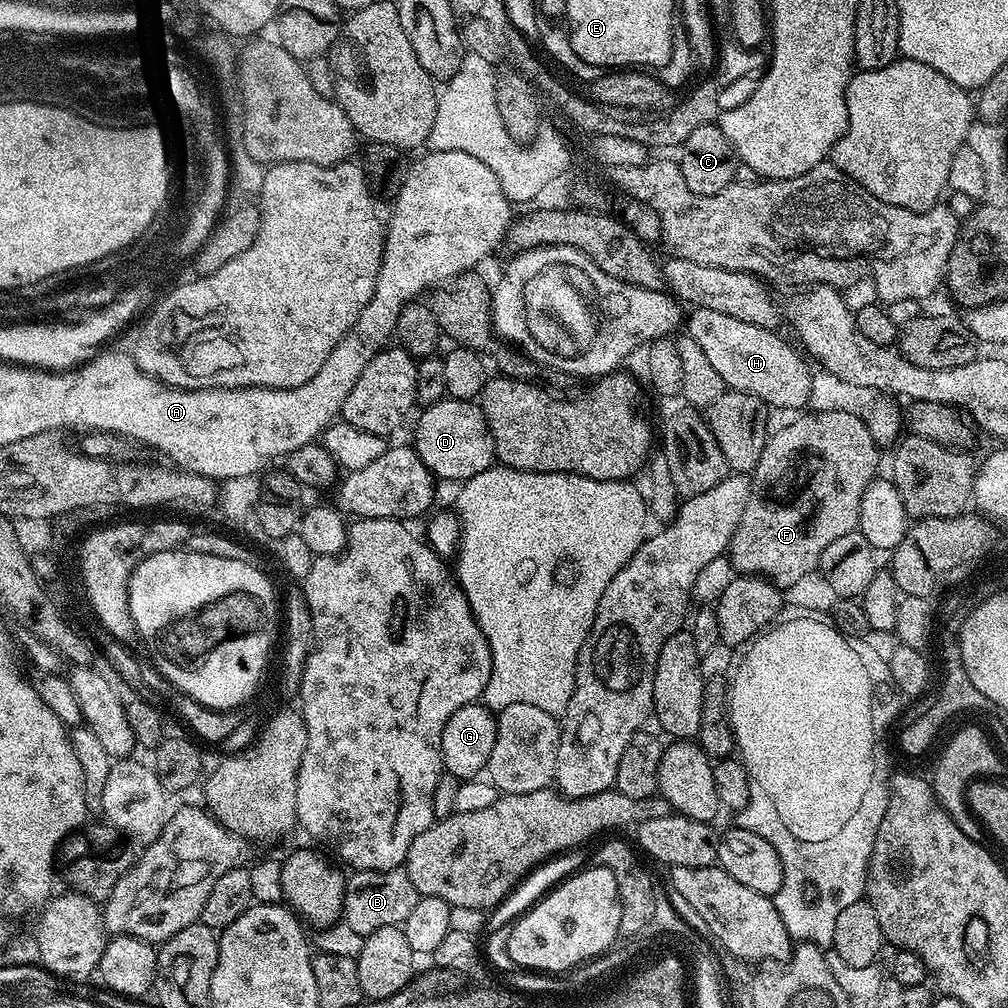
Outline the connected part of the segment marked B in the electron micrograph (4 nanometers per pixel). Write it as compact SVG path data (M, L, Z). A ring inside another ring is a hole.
M403 867L369 872L356 870L351 875L344 886L342 920L354 930L354 934L362 937L374 934L374 930L382 930L382 926L402 926L421 898Z

